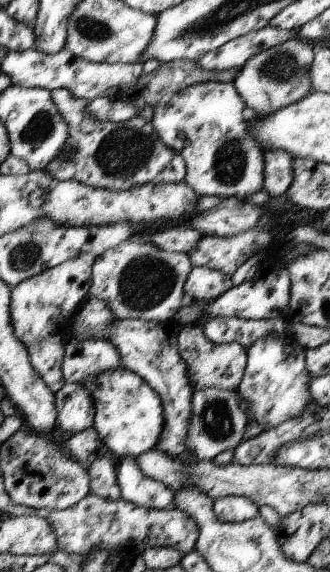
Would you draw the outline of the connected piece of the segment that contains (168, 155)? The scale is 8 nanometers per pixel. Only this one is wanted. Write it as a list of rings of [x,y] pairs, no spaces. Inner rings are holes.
[[[84,114],[81,121],[73,119],[69,123],[67,145],[71,145],[75,153],[69,159],[57,155],[45,169],[60,181],[74,180],[95,189],[129,191],[147,183],[179,183],[186,177],[186,165],[180,153],[161,143],[152,122],[140,116],[123,122],[105,122]]]

